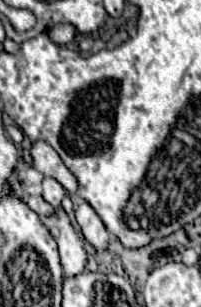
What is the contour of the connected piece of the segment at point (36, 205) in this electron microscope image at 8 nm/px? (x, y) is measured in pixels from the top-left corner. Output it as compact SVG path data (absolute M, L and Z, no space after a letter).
M31 196L27 200L27 204L33 212L37 212L41 222L47 226L47 230L55 238L55 242L59 246L59 258L61 258L63 274L65 276L75 276L75 274L83 272L85 262L87 262L87 254L85 254L85 248L83 248L83 242L81 242L83 238L71 226L69 216L65 214L65 210L49 206L43 200L43 196Z

